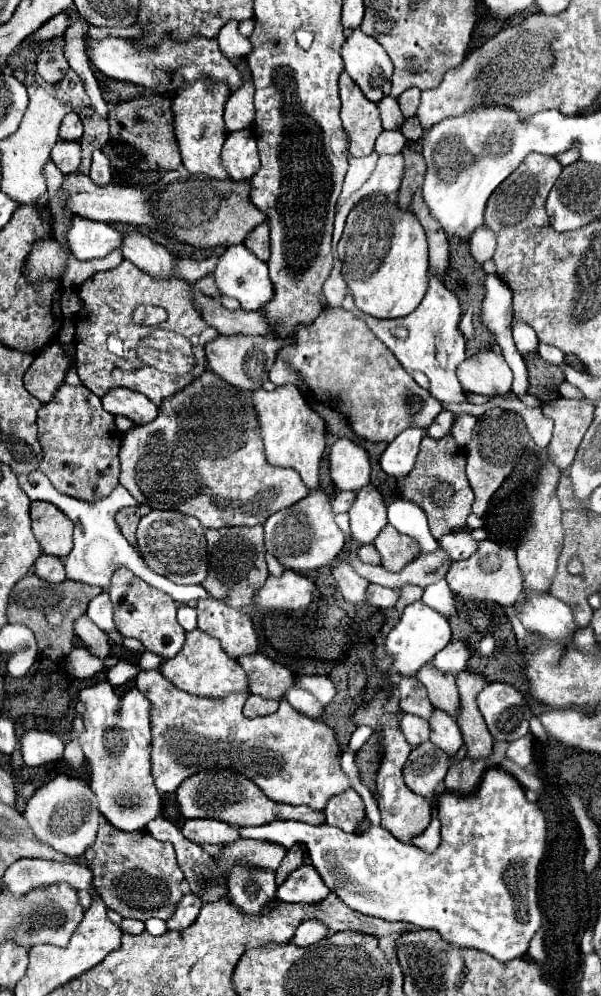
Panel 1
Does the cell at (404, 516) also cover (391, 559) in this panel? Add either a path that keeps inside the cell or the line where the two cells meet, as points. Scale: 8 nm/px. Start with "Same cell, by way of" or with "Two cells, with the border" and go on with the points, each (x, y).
Two cells, with the border (388, 524), (404, 535), (410, 535), (411, 538), (414, 538), (415, 542), (419, 543), (421, 554)

